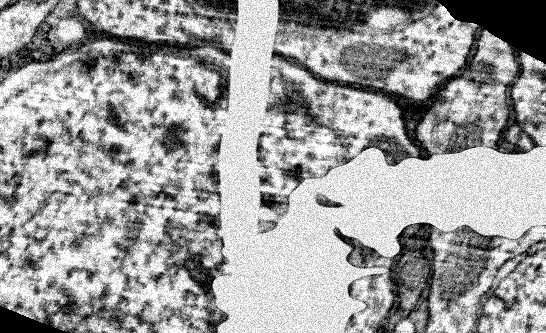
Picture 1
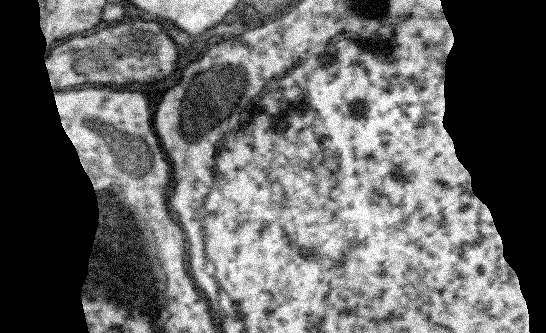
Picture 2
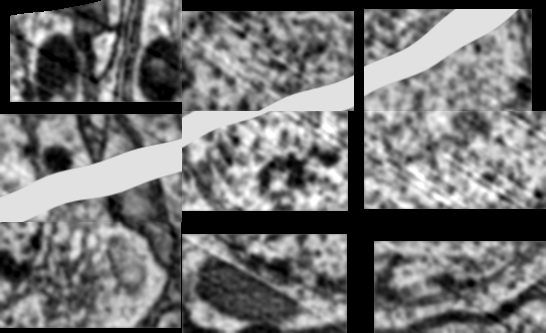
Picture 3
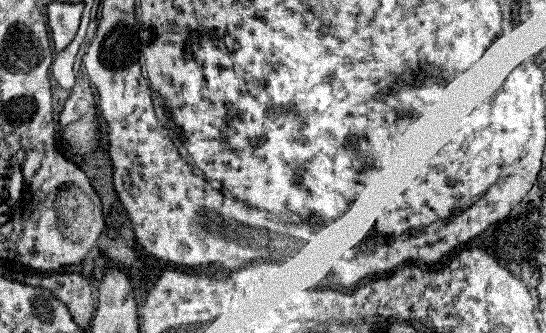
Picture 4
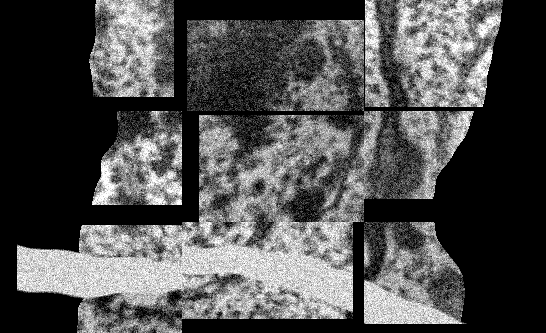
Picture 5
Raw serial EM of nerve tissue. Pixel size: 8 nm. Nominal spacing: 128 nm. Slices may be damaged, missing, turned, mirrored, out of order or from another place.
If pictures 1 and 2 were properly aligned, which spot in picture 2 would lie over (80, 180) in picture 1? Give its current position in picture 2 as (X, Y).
(381, 304)

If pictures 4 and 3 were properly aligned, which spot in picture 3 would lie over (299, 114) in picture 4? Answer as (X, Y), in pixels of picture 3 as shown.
(332, 165)

